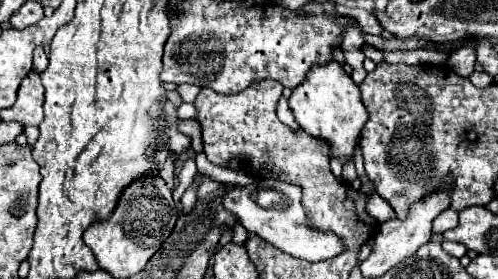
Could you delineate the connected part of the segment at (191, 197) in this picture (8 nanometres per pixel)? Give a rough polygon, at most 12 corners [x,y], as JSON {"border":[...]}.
{"border":[[199,180],[189,187],[181,203],[183,214],[189,213],[197,202],[197,187]]}

